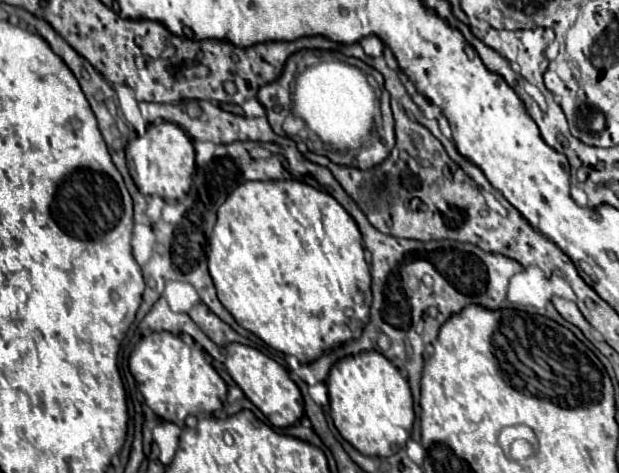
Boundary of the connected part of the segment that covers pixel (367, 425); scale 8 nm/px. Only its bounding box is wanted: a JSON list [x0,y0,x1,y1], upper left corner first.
[326,352,414,456]

